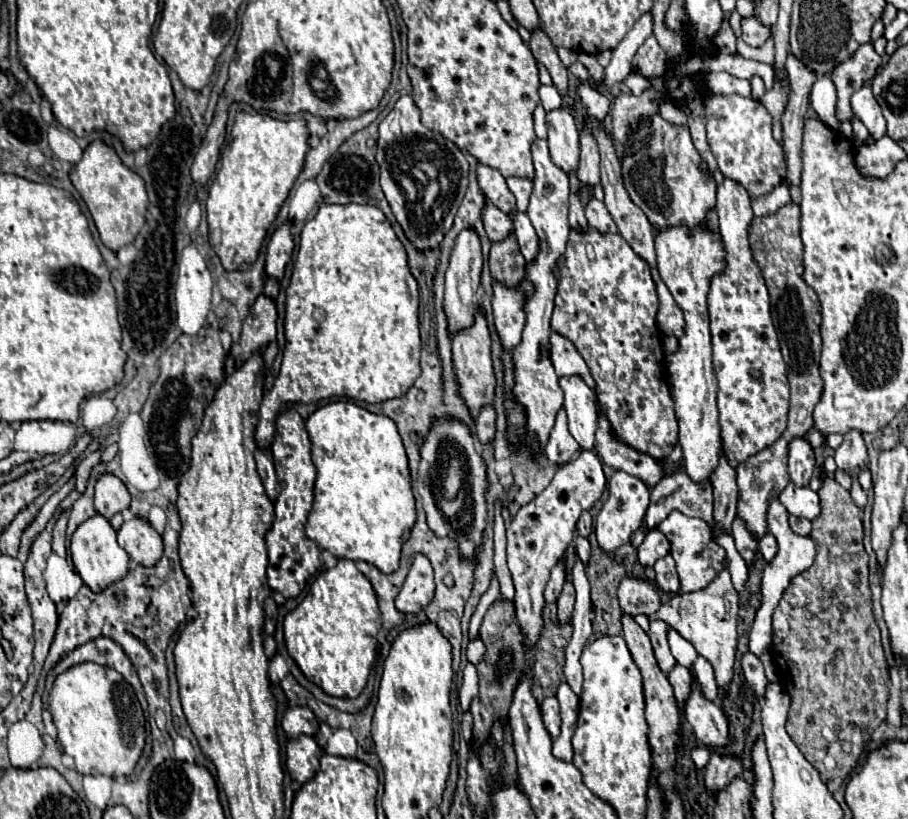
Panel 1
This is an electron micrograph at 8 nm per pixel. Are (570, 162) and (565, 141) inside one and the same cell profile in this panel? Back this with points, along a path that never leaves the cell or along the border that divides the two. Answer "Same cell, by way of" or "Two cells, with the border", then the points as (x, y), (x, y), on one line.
Same cell, by way of (565, 152)

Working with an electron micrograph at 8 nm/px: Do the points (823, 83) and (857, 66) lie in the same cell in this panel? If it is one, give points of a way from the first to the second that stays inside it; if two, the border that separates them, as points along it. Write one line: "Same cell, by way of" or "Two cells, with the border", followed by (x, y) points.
Two cells, with the border (829, 76), (836, 86), (836, 91), (838, 94), (837, 118), (839, 118), (839, 120), (842, 123)

